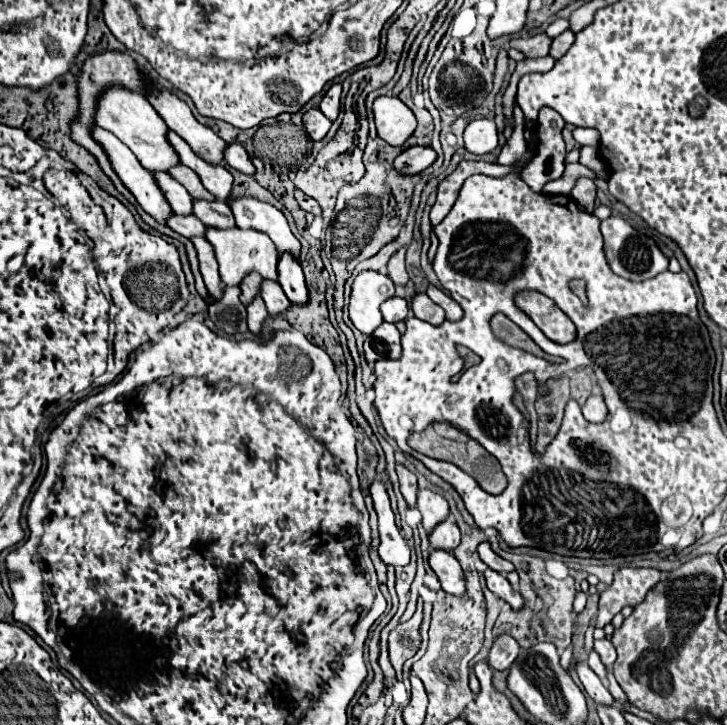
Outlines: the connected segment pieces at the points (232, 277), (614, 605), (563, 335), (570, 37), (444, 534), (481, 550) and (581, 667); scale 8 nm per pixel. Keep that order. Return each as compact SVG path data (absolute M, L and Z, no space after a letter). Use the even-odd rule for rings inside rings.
M206 229L206 239L212 243L216 251L216 259L220 265L220 275L226 285L240 285L246 275L252 271L260 273L264 279L278 281L278 253L274 243L268 235L260 231L244 231L244 229L230 229L230 231L210 231Z
M624 567L614 573L614 581L608 589L600 593L598 603L598 623L596 627L604 627L612 621L616 613L620 613L626 605L638 605L644 601L646 593L660 581L660 569L644 569L644 567Z
M522 291L516 295L516 305L540 327L540 331L558 343L568 343L576 337L574 323L560 307L538 291Z
M566 29L564 33L560 33L556 39L552 39L552 45L550 45L550 57L554 59L560 59L568 47L574 43L574 31L572 29Z
M450 519L442 521L442 523L430 533L430 545L432 545L432 549L454 551L454 549L460 545L460 529L456 527L456 523L450 521Z
M484 541L484 543L478 545L478 555L480 555L480 559L482 559L490 569L494 569L494 571L500 571L500 573L514 571L514 565L512 565L510 561L502 559L500 555L496 555L496 553L492 551L492 547L490 547L488 541Z
M578 663L576 669L578 669L578 679L580 679L580 683L584 685L586 693L588 693L598 705L612 705L612 703L614 703L610 691L602 685L602 681L598 679L598 675L596 675L586 663Z

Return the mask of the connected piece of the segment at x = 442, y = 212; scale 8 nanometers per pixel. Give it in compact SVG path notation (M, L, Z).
M462 161L458 165L458 169L454 173L450 173L440 185L438 185L438 199L430 211L430 221L432 225L438 225L452 209L458 191L462 187L462 183L474 175L474 173L484 173L490 177L504 177L512 171L512 166L494 165L494 163L486 163L486 161Z

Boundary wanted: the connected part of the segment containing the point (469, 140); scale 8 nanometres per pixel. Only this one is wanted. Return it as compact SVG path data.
M476 119L468 123L464 131L464 145L470 153L476 153L476 155L490 153L498 147L498 143L500 143L500 137L498 137L496 123L492 119Z

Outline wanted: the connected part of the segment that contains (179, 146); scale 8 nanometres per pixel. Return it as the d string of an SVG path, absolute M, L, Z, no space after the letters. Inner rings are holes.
M170 131L170 143L174 143L174 149L178 151L182 165L190 167L192 171L198 173L198 177L202 179L204 187L220 201L226 201L230 191L232 191L232 175L228 173L226 167L218 167L218 165L210 165L204 159L200 159L190 145L180 139L180 135L176 135L174 131Z

